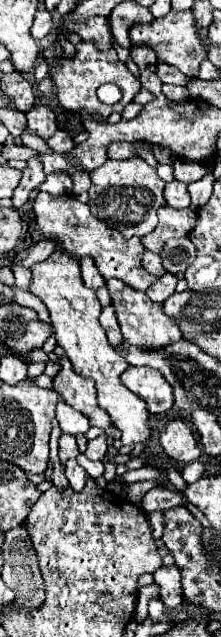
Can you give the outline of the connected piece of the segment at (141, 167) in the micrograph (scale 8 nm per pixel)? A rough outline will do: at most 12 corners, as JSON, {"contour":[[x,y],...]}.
{"contour":[[141,157],[91,173],[89,207],[127,239],[157,227],[165,181]]}

